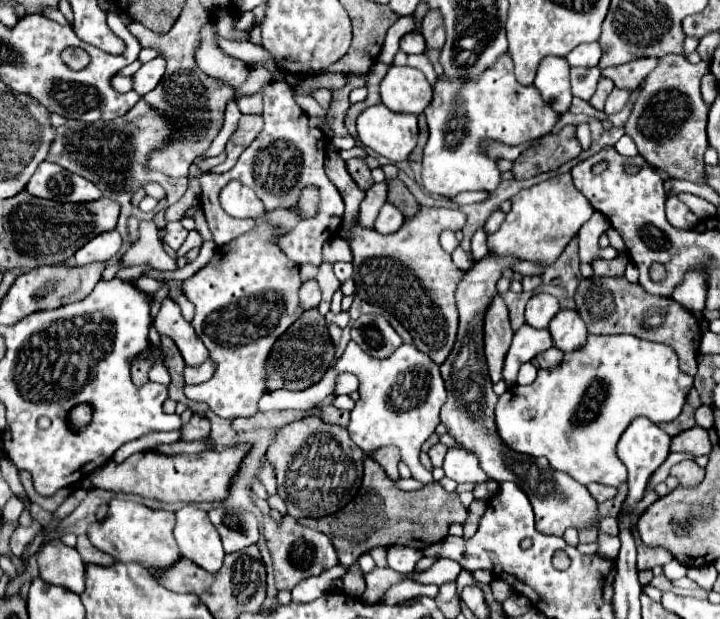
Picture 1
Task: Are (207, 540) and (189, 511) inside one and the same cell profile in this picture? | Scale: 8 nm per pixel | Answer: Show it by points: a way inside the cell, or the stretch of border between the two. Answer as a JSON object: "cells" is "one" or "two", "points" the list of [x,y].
{"cells":"one","points":[[199,529]]}

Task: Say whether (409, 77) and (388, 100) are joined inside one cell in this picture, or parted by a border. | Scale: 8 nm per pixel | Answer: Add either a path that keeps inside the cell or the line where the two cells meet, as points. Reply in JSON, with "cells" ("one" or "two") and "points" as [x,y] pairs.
{"cells":"one","points":[[399,87]]}

